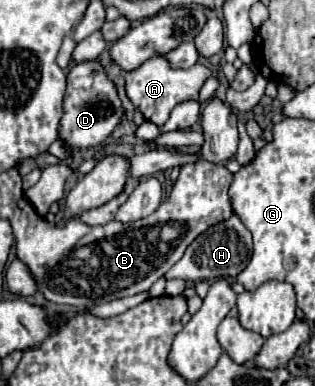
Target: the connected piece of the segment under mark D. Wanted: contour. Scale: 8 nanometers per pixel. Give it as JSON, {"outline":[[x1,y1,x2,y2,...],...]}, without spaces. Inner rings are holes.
{"outline":[[93,62,75,64,67,74,67,92,63,100,63,118,61,118,61,132,63,138,73,148,89,148,101,144,119,124,123,116,121,100,117,98,115,84,107,78,105,68],[103,104,107,108,103,108]]}

